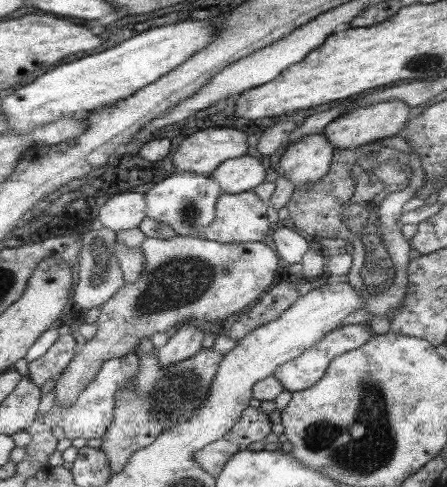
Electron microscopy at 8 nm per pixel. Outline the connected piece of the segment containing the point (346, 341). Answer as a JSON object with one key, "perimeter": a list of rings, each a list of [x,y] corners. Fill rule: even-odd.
{"perimeter":[[[357,323],[357,325],[343,324],[338,329],[329,333],[328,336],[325,336],[316,345],[313,345],[312,348],[301,356],[288,361],[287,364],[277,367],[272,376],[277,377],[281,381],[281,385],[283,385],[285,391],[300,392],[304,389],[312,388],[328,373],[333,359],[336,359],[337,356],[344,355],[346,352],[360,349],[363,345],[368,344],[374,336],[368,328],[369,325],[363,323]]]}

